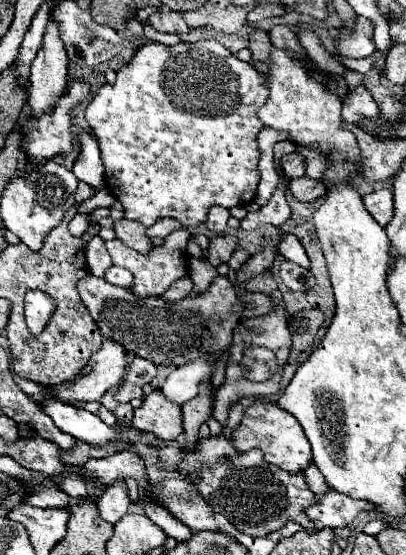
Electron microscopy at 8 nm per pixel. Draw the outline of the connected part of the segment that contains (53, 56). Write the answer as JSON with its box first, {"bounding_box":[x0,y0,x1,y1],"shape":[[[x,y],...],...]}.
{"bounding_box":[29,16,67,116],"shape":[[[51,16],[43,44],[31,62],[29,106],[33,116],[51,110],[67,86],[67,50],[59,36],[59,24]]]}

